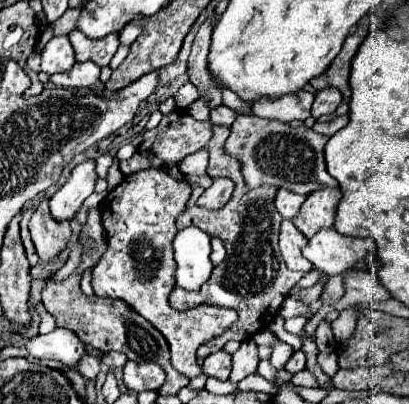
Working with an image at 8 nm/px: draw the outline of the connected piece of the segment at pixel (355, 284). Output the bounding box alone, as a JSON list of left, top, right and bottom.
[335,271,391,311]

